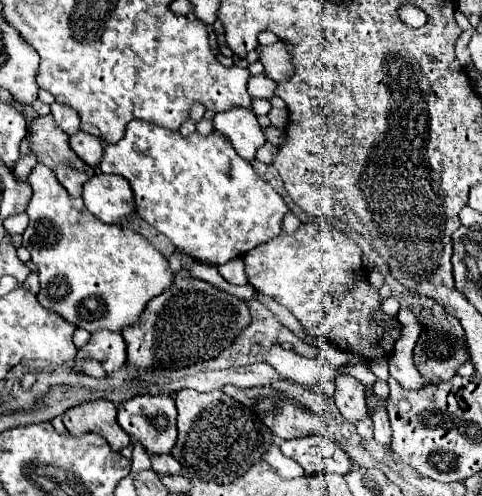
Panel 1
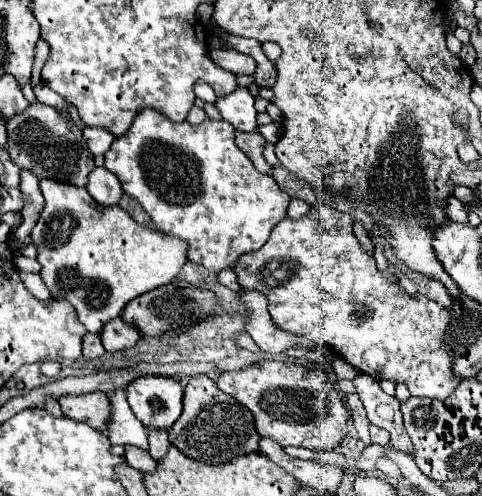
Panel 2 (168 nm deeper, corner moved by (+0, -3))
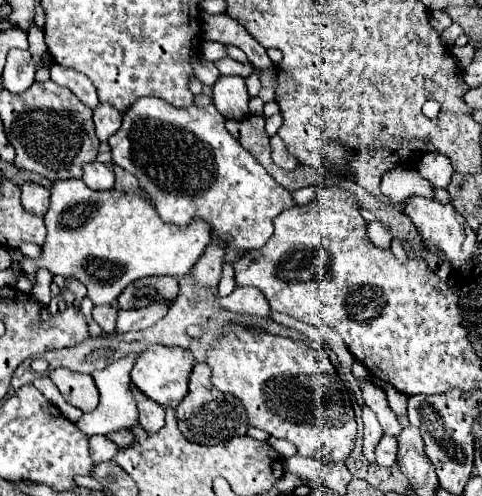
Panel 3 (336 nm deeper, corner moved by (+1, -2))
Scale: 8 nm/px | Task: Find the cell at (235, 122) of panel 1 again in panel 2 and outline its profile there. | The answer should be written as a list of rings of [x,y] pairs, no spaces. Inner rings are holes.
[[[237,87],[233,93],[217,97],[215,107],[221,117],[229,121],[237,131],[255,131],[257,129],[257,111],[253,107],[253,95],[245,87]]]

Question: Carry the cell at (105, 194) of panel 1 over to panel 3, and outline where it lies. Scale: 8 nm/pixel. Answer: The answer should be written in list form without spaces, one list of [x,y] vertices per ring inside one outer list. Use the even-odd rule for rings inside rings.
[[[90,162],[84,166],[84,184],[92,190],[112,190],[114,172],[102,162]]]

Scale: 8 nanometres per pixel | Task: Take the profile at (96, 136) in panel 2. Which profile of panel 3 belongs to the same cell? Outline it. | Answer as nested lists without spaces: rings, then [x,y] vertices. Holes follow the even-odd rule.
[[[98,104],[94,110],[94,126],[100,142],[106,142],[120,128],[122,114],[110,104]]]

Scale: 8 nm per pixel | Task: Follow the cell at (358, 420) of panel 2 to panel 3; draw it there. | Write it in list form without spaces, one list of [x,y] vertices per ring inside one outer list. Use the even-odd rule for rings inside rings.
[[[362,404],[362,422],[364,422],[364,456],[370,462],[374,462],[374,448],[382,438],[382,428],[376,420],[376,414],[366,404]]]

